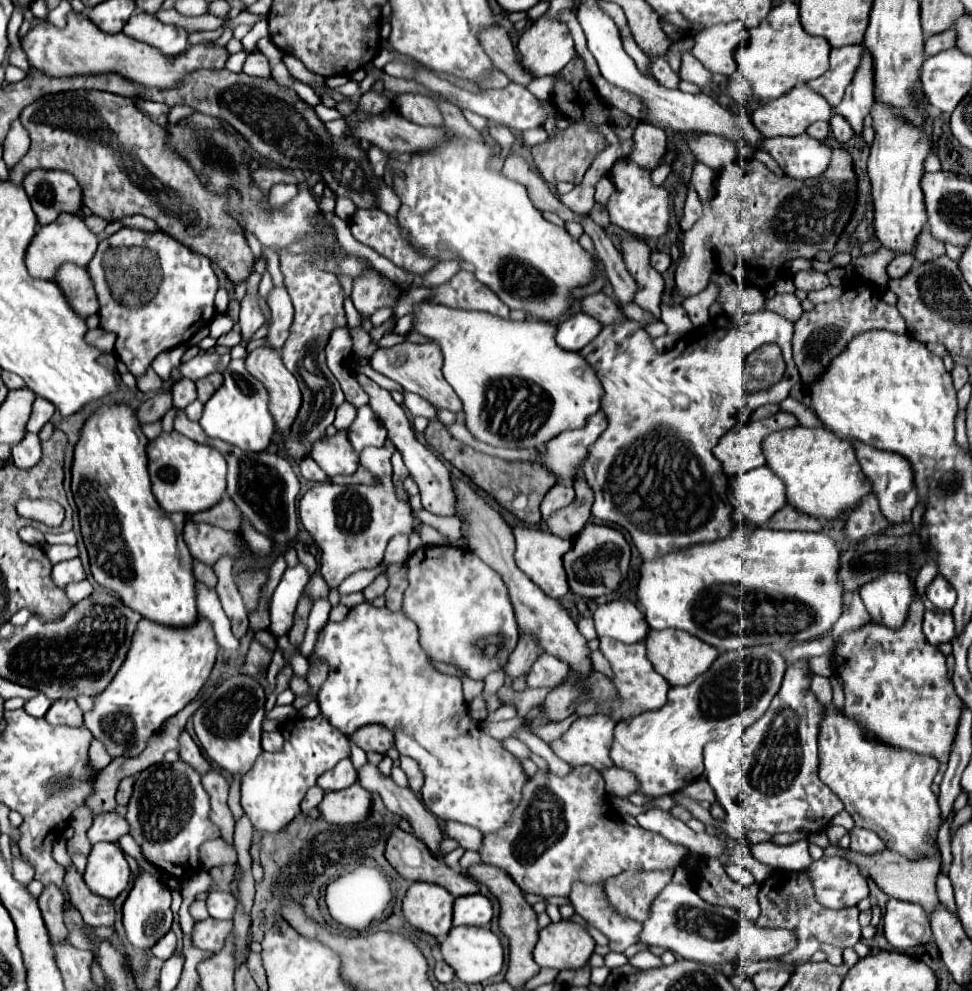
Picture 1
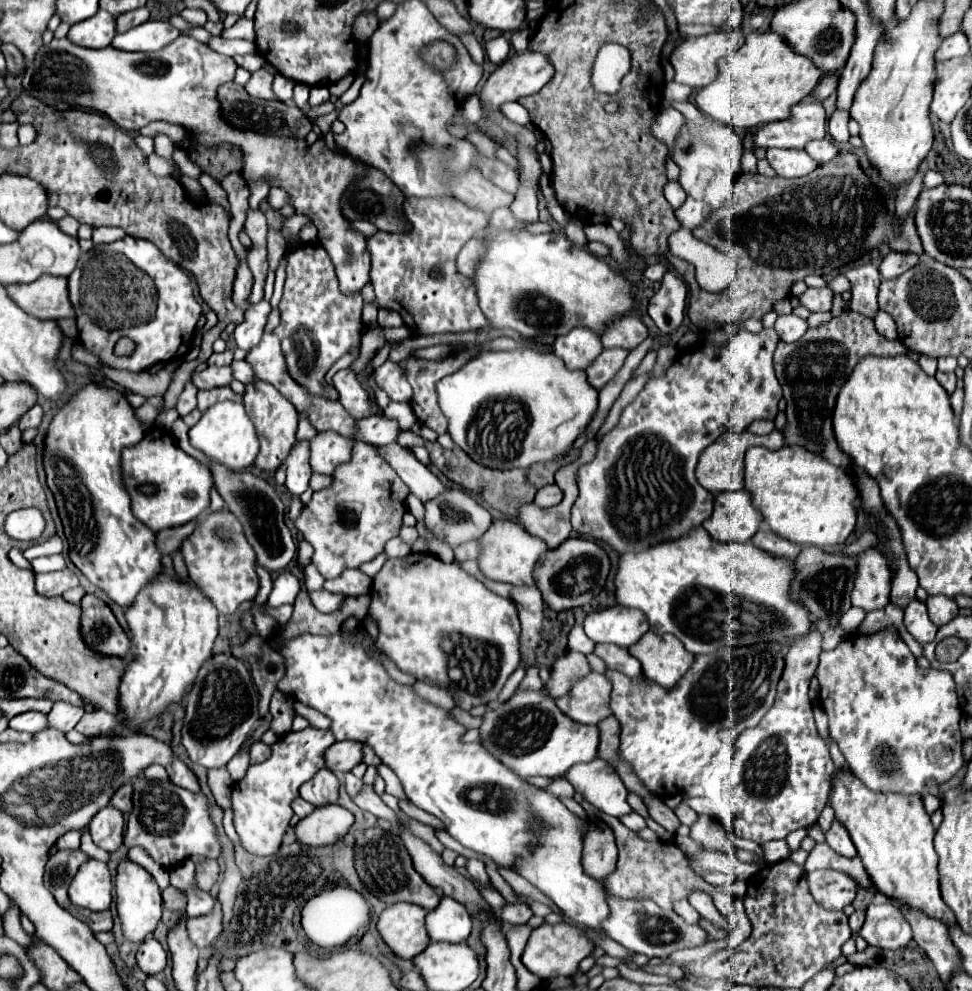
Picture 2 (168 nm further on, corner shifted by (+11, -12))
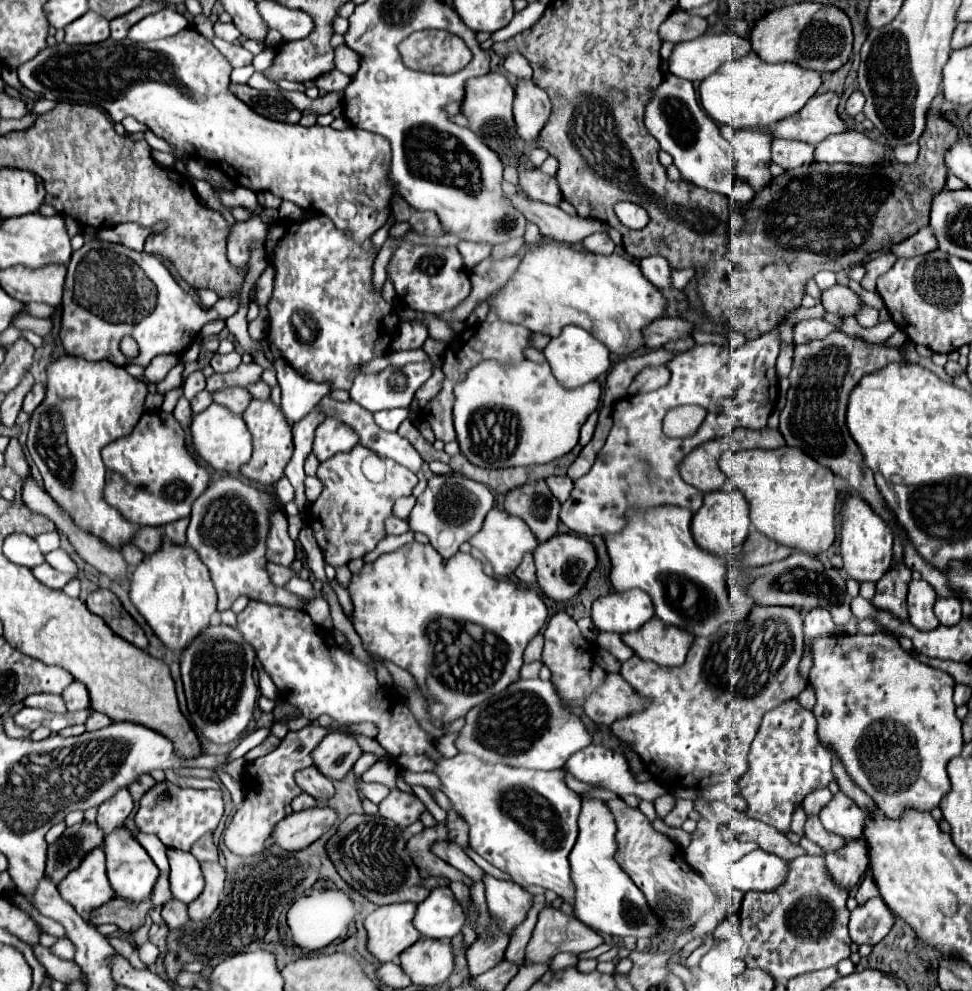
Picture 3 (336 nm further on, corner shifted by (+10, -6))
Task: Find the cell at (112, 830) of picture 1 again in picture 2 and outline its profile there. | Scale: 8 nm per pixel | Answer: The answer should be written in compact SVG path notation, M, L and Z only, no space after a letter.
M106 806L100 810L92 822L90 822L90 832L94 844L100 848L112 852L122 846L122 834L124 834L124 814L116 810L114 806Z

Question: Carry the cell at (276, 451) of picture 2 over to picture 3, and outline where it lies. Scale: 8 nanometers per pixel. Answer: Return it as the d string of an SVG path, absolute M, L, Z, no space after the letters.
M253 398L247 406L247 410L243 412L243 420L247 422L247 428L253 436L253 456L245 466L241 466L241 474L245 474L247 478L251 478L255 482L265 484L265 486L279 482L283 478L283 470L293 454L291 424L287 422L281 406L273 404L271 400Z

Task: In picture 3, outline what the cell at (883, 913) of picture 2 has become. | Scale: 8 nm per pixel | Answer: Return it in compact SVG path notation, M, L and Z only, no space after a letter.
M877 896L867 900L863 906L857 906L851 912L849 934L855 944L877 944L881 942L891 928L895 926L895 916L889 906Z

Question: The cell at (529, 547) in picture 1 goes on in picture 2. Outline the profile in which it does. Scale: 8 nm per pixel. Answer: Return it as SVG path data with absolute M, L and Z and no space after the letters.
M494 520L492 526L488 528L488 534L484 534L484 538L480 538L478 566L484 572L484 576L490 580L508 582L514 586L532 586L534 584L532 570L534 570L540 554L544 554L546 550L548 550L548 546L544 546L544 542L540 538L528 534L518 522Z

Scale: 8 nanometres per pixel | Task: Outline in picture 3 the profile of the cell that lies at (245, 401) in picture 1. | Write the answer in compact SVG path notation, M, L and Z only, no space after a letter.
M211 404L205 412L193 416L191 436L199 456L203 456L217 470L237 472L251 458L251 432L247 430L245 420L221 404Z

